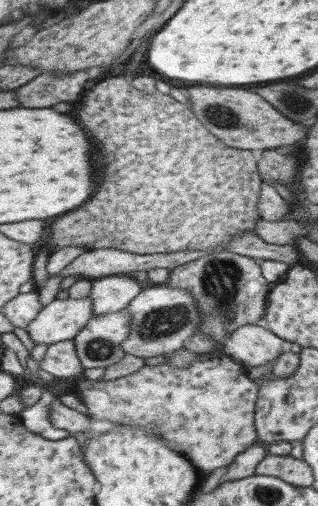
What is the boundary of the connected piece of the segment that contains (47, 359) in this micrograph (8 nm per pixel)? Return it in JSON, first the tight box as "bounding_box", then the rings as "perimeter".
{"bounding_box":[37,340,85,381],"perimeter":[[[65,340],[57,342],[53,346],[49,346],[42,361],[37,364],[39,369],[54,373],[59,378],[73,378],[73,380],[82,381],[85,377],[80,378],[85,370],[83,363],[78,355],[78,350],[75,346],[75,340]]]}

